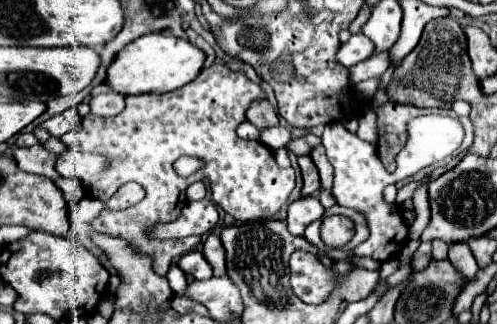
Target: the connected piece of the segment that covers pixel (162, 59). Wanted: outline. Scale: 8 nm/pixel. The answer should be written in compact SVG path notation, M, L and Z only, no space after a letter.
M151 33L135 39L117 55L117 59L109 67L107 85L121 95L167 93L193 81L201 73L203 63L205 53L187 39L165 33Z

